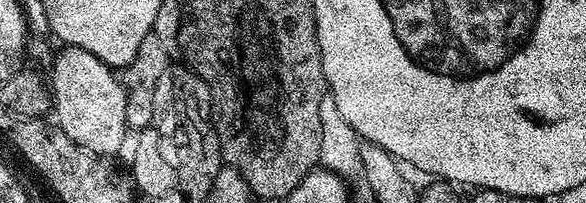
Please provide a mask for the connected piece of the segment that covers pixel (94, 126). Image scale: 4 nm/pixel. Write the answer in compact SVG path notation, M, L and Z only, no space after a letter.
M63 46L61 48L62 52L59 53L58 56L55 54L53 56L54 59L54 76L49 76L48 82L52 88L52 112L53 118L57 121L61 128L65 128L65 132L67 133L67 137L72 140L76 145L80 145L83 147L85 151L92 152L93 155L97 155L99 157L114 157L110 155L114 155L118 150L122 147L122 142L125 141L126 135L128 139L128 128L126 125L126 89L125 86L120 82L119 76L118 79L116 76L115 68L110 67L104 61L100 61L100 57L96 57L92 53L88 53L84 49L80 49L79 47L67 47Z

